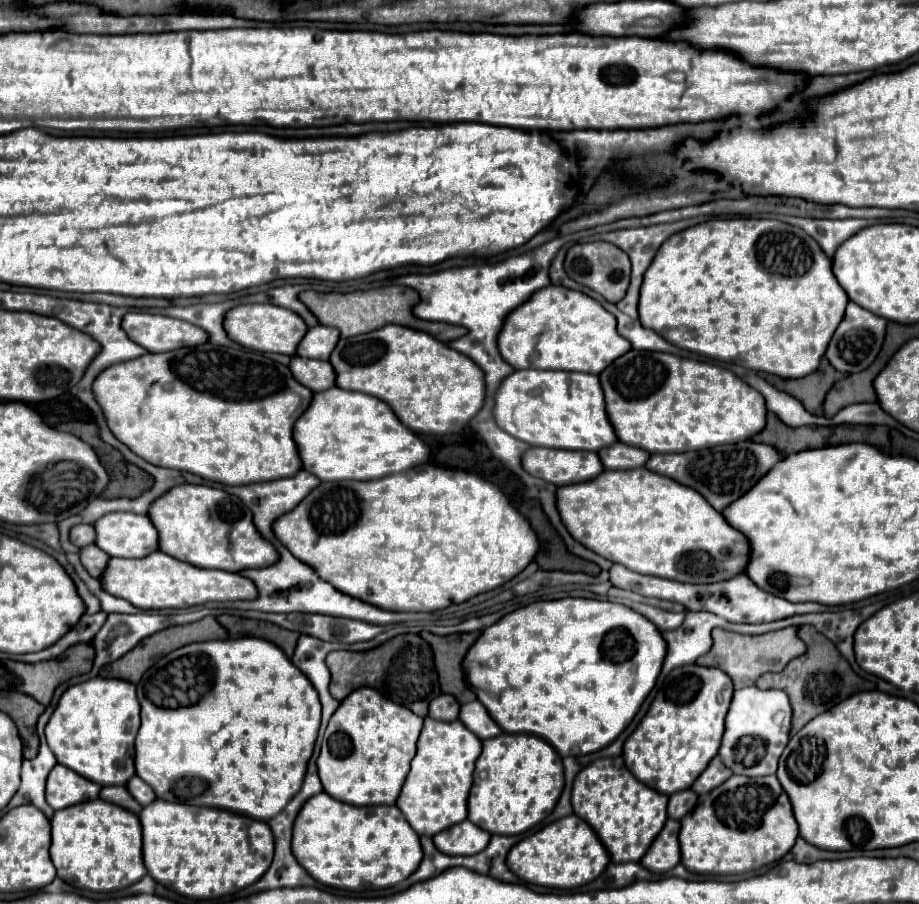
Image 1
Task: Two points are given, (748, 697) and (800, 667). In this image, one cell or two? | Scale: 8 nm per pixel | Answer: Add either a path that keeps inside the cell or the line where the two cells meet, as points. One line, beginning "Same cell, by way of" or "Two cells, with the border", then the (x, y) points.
Two cells, with the border (755, 686), (758, 686), (760, 689), (763, 690), (781, 689), (782, 691), (785, 691), (788, 694), (792, 708), (791, 731), (789, 734), (790, 737)

